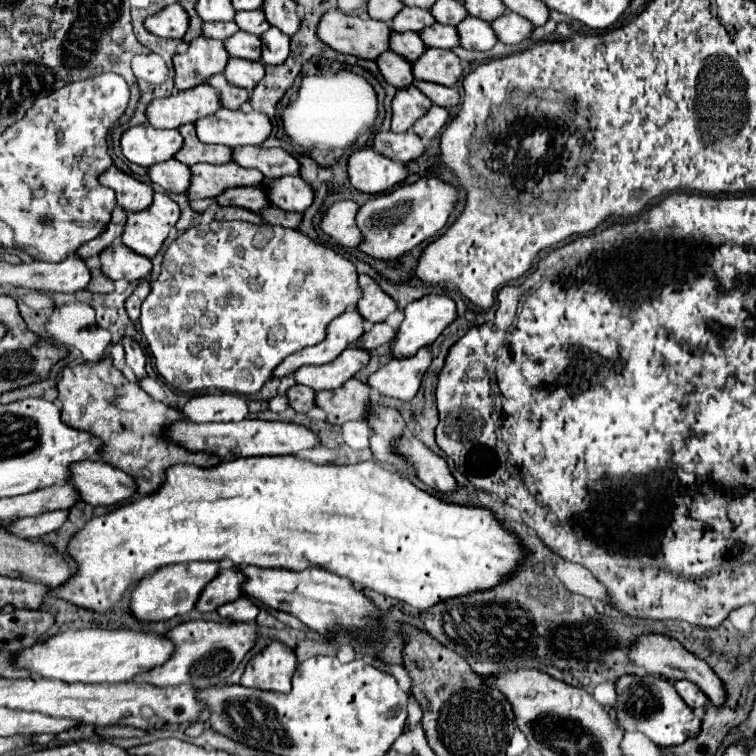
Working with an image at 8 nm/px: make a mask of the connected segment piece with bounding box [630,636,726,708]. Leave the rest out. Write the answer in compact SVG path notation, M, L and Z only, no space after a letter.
M642 636L642 640L638 640L638 644L630 650L630 660L634 660L634 664L644 668L648 674L662 674L662 676L668 676L672 680L694 682L716 708L720 708L726 702L726 688L724 688L722 680L708 668L708 664L704 660L698 660L690 652L686 652L680 644L674 644L674 640L670 640L670 638Z

